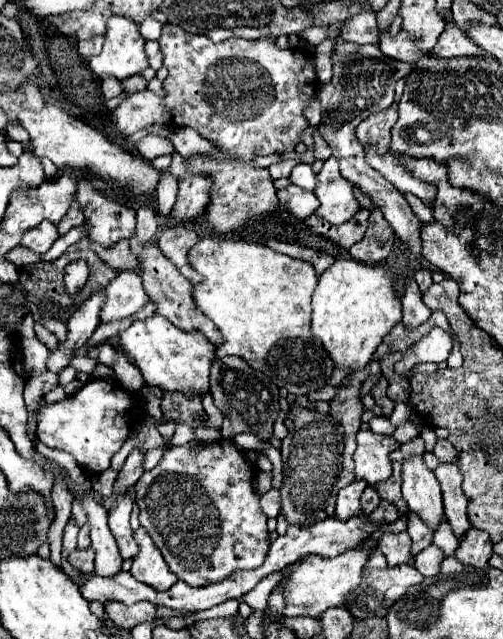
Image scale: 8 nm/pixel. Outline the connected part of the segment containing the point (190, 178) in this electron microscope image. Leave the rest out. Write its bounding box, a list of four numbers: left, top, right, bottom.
[169,153,213,221]

